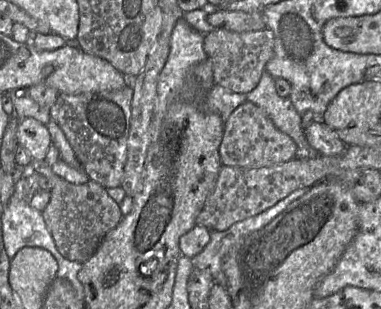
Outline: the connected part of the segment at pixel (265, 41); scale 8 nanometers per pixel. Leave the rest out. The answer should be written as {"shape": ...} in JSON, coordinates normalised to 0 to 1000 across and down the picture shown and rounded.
{"shape":[[[703,91],[635,107],[564,94],[538,113],[535,165],[556,201],[564,272],[619,301],[651,301],[677,275],[719,178],[719,110]]]}

